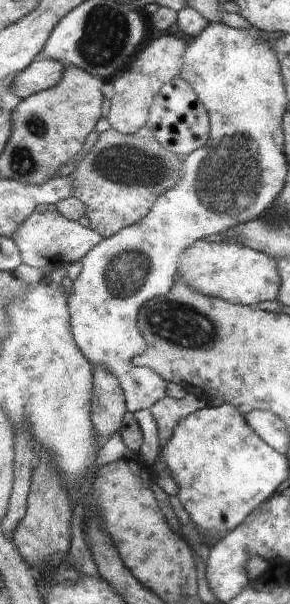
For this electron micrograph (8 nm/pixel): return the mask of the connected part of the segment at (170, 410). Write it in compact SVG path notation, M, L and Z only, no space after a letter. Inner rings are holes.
M188 393L182 399L165 396L155 406L150 407L151 415L158 425L160 451L172 438L174 427L190 413L201 408L205 402L205 399Z

